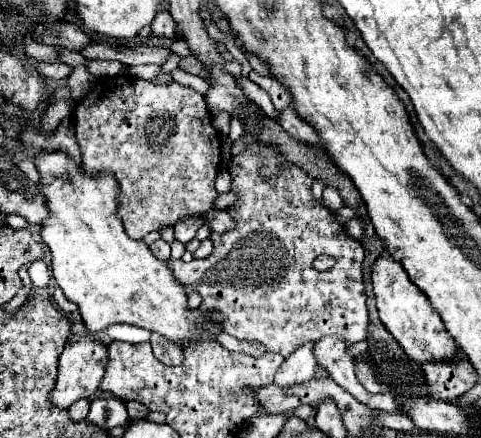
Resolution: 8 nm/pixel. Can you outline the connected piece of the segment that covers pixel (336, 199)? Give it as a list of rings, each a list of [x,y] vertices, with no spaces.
[[[333,187],[323,189],[323,201],[325,201],[325,205],[327,205],[333,213],[335,213],[337,209],[341,209],[341,207],[343,207],[343,199],[339,197],[337,189],[333,189]]]

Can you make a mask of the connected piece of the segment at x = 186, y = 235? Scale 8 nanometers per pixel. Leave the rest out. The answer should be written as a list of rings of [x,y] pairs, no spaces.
[[[201,217],[181,219],[181,221],[175,225],[175,239],[177,239],[179,243],[187,245],[187,243],[195,237],[195,233],[197,233],[197,229],[199,229],[201,225],[203,225],[203,219],[201,219]]]

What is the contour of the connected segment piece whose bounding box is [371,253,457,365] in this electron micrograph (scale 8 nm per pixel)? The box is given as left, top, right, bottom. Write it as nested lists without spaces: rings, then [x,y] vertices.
[[[383,253],[375,261],[371,281],[377,297],[379,319],[415,363],[423,365],[429,359],[453,359],[453,355],[457,355],[455,341],[445,331],[445,325],[437,311],[431,307],[429,299],[407,279],[405,269],[393,259],[389,259],[389,253]]]

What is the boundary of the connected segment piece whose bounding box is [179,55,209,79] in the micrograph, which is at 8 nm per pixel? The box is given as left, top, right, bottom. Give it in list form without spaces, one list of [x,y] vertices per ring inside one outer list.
[[[189,55],[189,57],[181,57],[181,61],[179,61],[179,69],[183,69],[185,73],[191,73],[191,75],[201,75],[201,77],[205,77],[207,79],[207,71],[203,69],[203,65],[193,57],[193,55]]]

